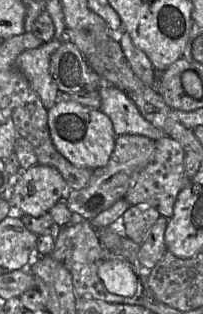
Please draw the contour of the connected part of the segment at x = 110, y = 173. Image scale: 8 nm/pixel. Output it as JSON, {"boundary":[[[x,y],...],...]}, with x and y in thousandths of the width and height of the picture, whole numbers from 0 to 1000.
{"boundary":[[[611,427],[571,436],[562,478],[532,519],[453,548],[433,586],[384,605],[335,605],[330,653],[355,682],[414,701],[448,701],[488,678],[606,634],[680,548],[744,510],[764,481],[764,449],[695,430]]]}

